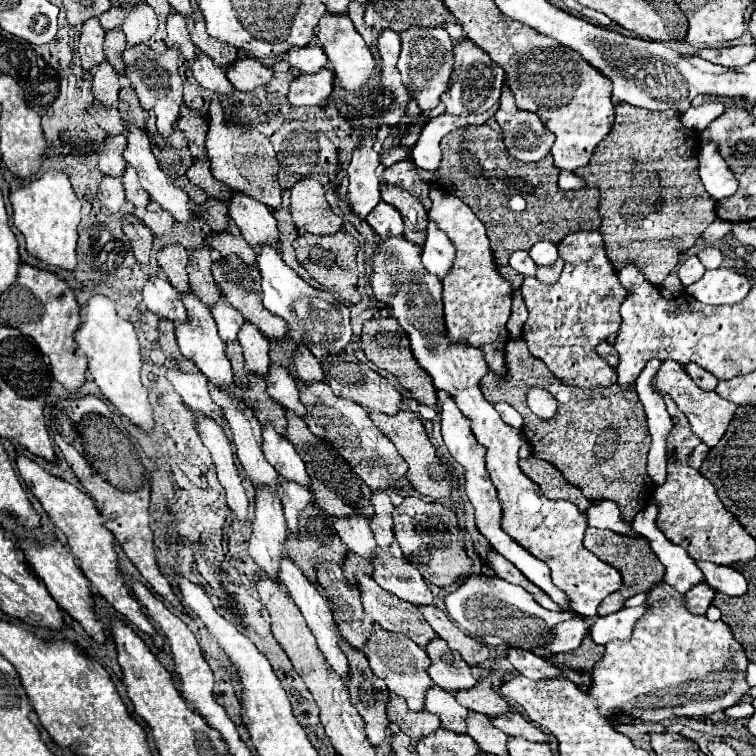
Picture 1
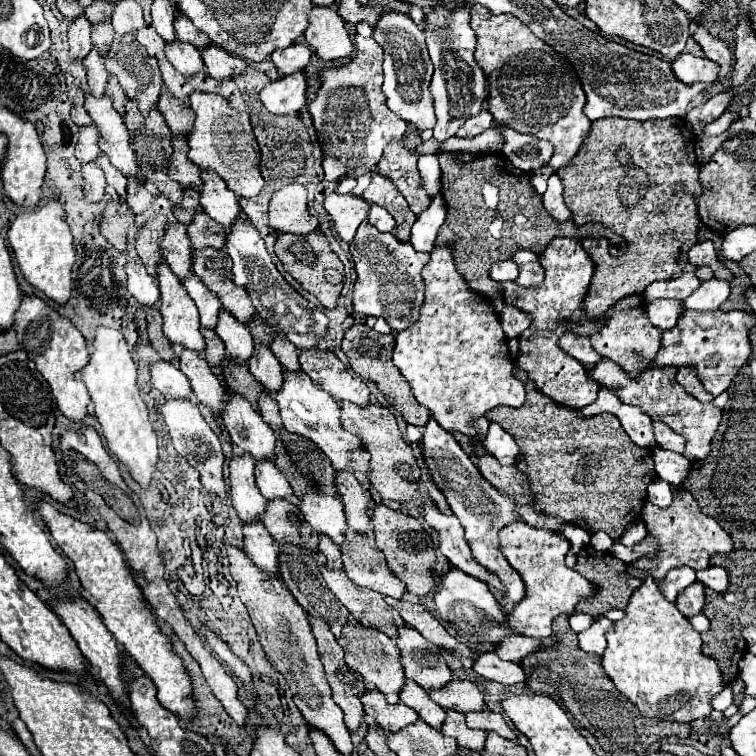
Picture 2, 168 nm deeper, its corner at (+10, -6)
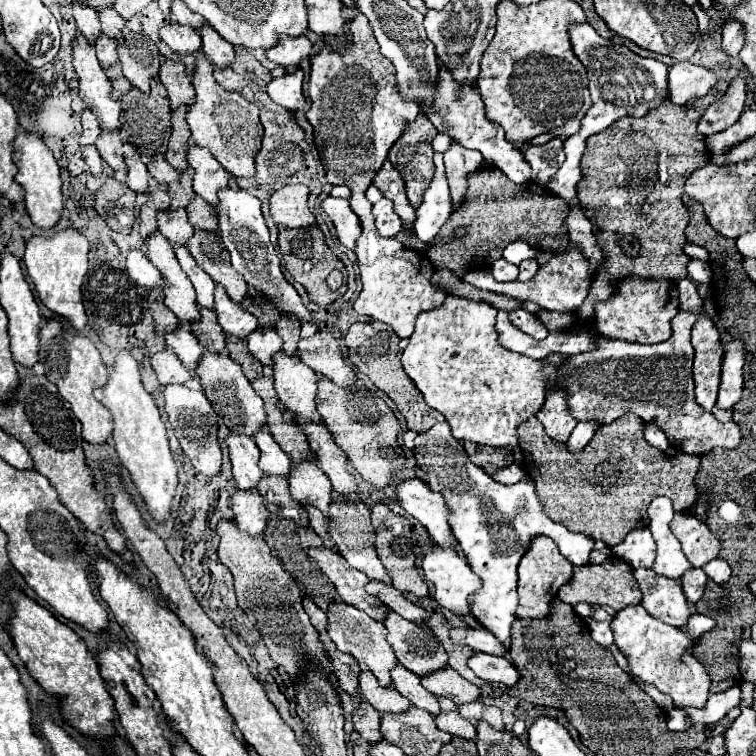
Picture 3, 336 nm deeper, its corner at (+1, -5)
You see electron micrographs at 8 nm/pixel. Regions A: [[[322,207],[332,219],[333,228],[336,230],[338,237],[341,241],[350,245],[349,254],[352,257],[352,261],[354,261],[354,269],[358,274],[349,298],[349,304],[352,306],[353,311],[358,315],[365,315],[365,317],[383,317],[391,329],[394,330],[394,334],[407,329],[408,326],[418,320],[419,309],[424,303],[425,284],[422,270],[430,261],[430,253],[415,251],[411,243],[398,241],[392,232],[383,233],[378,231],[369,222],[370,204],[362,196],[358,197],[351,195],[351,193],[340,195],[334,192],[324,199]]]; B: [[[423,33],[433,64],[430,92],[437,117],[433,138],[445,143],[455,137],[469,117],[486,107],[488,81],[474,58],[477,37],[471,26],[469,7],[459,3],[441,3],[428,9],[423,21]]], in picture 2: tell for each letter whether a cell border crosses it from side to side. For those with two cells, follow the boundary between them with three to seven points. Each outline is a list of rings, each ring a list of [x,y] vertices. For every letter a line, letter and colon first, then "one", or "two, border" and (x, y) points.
A: two, border (367, 218), (357, 227), (353, 238), (348, 243)
B: one

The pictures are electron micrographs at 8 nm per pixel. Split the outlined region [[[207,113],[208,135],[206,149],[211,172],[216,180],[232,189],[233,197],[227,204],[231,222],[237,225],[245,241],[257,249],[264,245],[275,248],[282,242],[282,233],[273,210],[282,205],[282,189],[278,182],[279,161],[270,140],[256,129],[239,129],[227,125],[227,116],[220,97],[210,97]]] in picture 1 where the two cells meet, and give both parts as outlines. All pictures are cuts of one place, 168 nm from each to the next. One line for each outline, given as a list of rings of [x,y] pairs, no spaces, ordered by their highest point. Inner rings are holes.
[[[210,97],[211,105],[207,113],[208,135],[206,149],[211,172],[216,180],[221,181],[235,193],[243,193],[259,203],[264,203],[270,210],[280,209],[282,189],[278,182],[279,161],[270,140],[256,129],[239,129],[227,125],[227,116],[220,97]]]
[[[233,192],[233,197],[227,204],[231,222],[237,225],[245,241],[257,249],[264,245],[275,248],[282,242],[282,233],[278,229],[278,222],[274,218],[273,210],[247,197],[243,193]]]

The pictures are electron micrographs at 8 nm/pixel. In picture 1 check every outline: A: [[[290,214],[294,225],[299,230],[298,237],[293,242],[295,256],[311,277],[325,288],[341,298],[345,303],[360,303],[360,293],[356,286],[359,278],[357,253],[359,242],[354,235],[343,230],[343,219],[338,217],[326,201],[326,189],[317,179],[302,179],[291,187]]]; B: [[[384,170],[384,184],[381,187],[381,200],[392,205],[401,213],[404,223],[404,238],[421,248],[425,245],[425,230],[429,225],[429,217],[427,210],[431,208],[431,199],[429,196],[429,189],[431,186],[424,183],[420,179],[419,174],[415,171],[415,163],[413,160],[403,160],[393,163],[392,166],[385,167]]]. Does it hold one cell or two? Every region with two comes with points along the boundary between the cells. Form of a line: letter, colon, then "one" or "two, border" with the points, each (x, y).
A: two, border (342, 230), (325, 235), (307, 231), (299, 232)
B: two, border (386, 184), (403, 188), (414, 196), (426, 210)

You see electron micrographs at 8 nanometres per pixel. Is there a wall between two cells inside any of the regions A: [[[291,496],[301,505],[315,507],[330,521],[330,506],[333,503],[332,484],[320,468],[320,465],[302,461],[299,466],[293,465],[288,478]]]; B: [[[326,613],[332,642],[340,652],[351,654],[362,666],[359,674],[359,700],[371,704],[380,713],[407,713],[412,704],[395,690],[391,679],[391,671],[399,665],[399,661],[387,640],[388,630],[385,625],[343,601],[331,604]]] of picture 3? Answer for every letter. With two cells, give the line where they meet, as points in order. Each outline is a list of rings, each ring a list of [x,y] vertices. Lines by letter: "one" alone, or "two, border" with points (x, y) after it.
A: one
B: two, border (362, 666), (365, 666), (374, 675), (380, 685), (386, 688), (394, 687)

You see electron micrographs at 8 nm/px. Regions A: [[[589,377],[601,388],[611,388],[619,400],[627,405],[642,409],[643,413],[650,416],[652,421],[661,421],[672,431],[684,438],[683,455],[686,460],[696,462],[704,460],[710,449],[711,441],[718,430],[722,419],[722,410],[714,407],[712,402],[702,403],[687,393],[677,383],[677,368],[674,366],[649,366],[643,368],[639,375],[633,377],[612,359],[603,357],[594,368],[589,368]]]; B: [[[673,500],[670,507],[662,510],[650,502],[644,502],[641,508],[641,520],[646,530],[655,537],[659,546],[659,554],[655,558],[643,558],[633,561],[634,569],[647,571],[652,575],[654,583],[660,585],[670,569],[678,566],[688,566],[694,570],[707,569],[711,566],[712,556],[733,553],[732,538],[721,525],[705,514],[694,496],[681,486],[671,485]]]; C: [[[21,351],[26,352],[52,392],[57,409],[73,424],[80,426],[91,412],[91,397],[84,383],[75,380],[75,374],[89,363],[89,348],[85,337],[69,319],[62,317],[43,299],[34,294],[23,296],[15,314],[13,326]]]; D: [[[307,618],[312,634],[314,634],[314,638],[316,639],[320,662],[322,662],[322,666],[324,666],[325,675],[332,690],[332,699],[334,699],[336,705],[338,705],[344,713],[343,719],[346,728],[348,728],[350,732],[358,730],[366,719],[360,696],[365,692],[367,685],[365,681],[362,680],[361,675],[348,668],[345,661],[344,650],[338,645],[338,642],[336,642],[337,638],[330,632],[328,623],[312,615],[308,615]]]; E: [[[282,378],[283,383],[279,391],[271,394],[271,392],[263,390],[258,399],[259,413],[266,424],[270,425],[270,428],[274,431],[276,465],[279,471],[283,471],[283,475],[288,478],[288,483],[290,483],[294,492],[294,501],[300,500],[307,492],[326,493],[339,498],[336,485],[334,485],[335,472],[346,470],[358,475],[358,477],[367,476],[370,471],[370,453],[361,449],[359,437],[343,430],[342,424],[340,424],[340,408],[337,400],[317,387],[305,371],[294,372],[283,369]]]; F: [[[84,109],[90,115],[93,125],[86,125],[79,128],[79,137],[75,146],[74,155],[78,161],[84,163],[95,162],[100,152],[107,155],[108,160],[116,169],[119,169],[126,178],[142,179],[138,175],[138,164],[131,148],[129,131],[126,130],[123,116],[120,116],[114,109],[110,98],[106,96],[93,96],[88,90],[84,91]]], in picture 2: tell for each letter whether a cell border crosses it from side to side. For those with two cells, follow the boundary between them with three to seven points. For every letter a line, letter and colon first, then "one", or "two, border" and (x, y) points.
A: one
B: one
C: one
D: one
E: two, border (273, 394), (284, 428), (287, 431), (309, 438), (326, 455), (335, 471)
F: two, border (93, 123), (98, 135), (97, 144), (101, 151)

